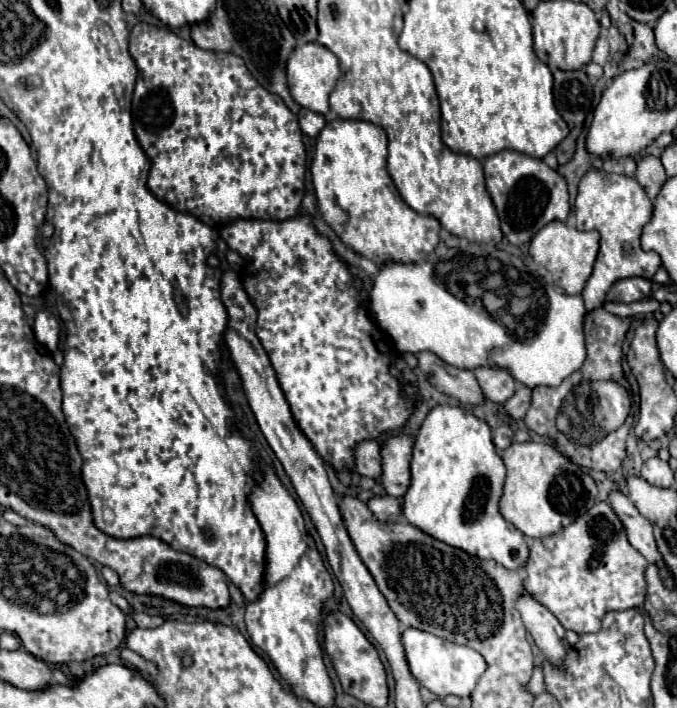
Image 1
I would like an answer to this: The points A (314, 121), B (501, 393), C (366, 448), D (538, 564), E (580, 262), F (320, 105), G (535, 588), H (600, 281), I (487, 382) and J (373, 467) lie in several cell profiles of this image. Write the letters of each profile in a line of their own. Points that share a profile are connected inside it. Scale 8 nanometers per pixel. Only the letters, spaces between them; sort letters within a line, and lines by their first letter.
A
B I
C J
D G
E
F
H

